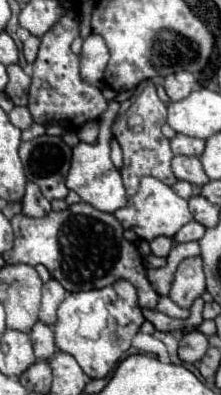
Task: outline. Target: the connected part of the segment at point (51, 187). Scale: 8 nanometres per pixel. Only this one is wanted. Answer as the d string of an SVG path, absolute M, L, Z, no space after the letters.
M43 135L21 143L19 157L23 161L27 179L37 183L49 201L65 199L65 177L69 173L71 147L61 137Z

